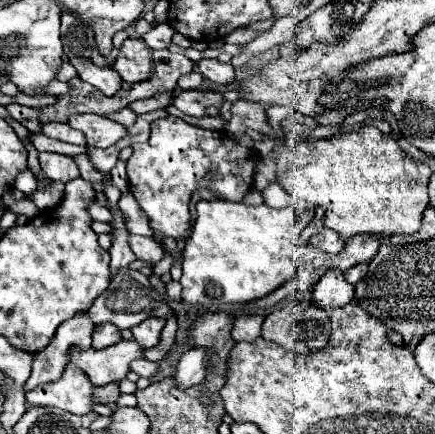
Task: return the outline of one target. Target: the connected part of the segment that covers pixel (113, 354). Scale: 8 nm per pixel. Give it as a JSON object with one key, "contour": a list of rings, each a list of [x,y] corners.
{"contour":[[[127,340],[103,350],[71,348],[69,352],[69,362],[79,366],[95,386],[123,380],[129,372],[129,364],[137,358],[143,358],[143,348],[137,342]]]}

